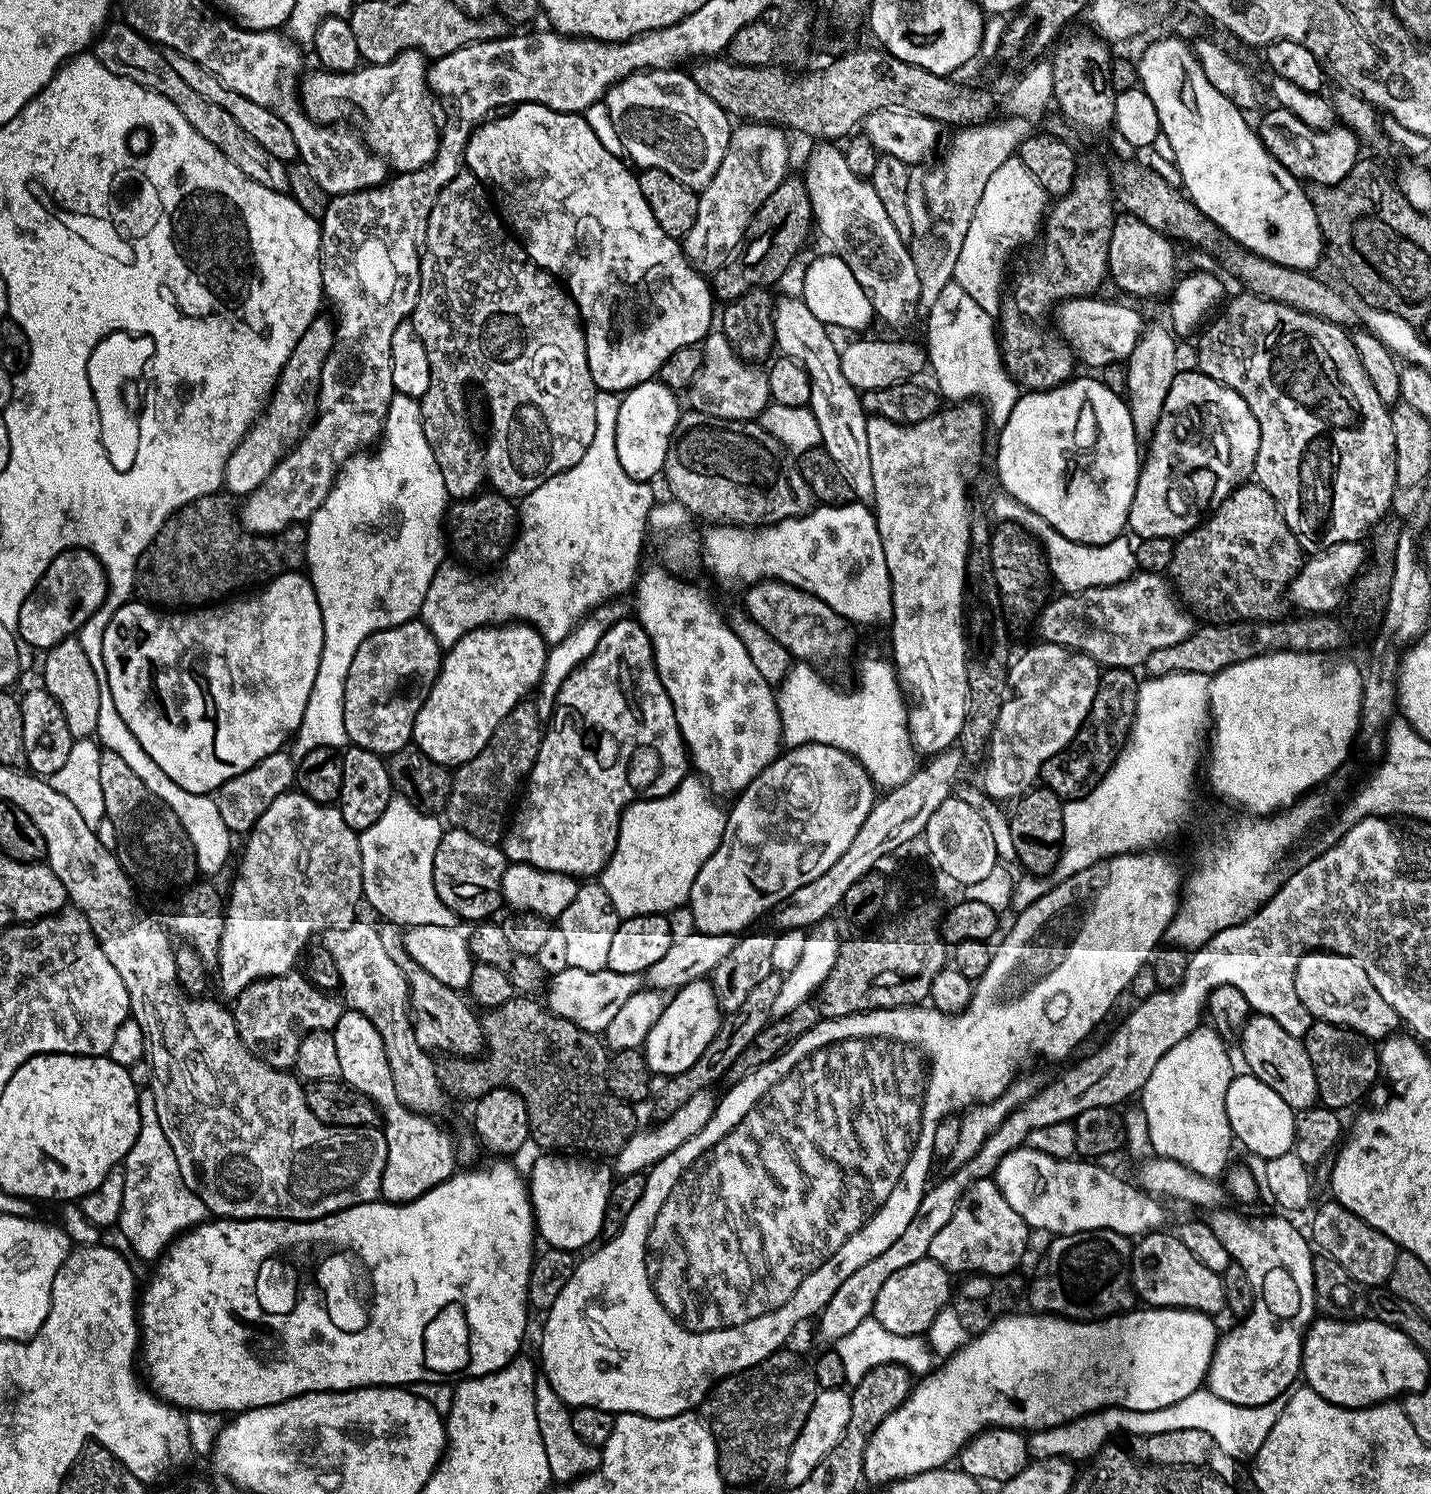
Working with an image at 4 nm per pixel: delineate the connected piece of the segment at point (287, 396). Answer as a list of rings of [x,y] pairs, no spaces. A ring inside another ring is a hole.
[[[320,314],[310,322],[306,334],[298,338],[298,346],[290,350],[290,358],[286,358],[286,366],[282,366],[276,386],[272,389],[263,412],[252,423],[251,430],[244,435],[242,442],[238,442],[238,446],[232,451],[224,467],[223,487],[229,488],[227,491],[233,497],[234,495],[237,498],[249,496],[260,486],[270,474],[270,470],[278,466],[278,462],[286,455],[288,449],[311,425],[316,414],[316,387],[322,374],[324,360],[330,354],[335,340],[333,321],[329,317],[327,320],[324,314]]]

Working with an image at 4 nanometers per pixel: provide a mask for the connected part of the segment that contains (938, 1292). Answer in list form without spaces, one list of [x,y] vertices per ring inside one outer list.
[[[927,1258],[910,1262],[910,1266],[902,1266],[902,1270],[886,1278],[882,1290],[878,1290],[878,1298],[874,1298],[871,1319],[886,1326],[890,1334],[924,1336],[938,1312],[949,1307],[954,1292],[952,1280],[953,1277],[938,1262]]]

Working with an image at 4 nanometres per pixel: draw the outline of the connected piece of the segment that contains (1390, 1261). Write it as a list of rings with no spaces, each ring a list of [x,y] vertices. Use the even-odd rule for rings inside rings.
[[[1328,1198],[1328,1201],[1313,1214],[1310,1240],[1321,1253],[1342,1262],[1343,1268],[1350,1273],[1350,1278],[1369,1289],[1376,1290],[1387,1285],[1390,1270],[1394,1270],[1398,1251],[1396,1243],[1386,1238],[1382,1230],[1374,1230],[1370,1222],[1362,1222],[1358,1214],[1350,1214],[1350,1210],[1346,1210],[1346,1206],[1342,1206],[1334,1198]]]

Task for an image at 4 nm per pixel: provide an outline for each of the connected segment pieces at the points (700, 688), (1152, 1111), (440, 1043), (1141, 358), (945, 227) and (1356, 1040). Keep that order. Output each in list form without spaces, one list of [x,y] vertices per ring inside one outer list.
[[[664,570],[659,571],[641,571],[637,575],[634,616],[652,643],[658,678],[674,706],[691,767],[703,777],[717,797],[732,798],[750,786],[750,782],[781,755],[784,731],[776,705],[776,692],[773,685],[762,678],[762,674],[758,674],[754,662],[750,662],[750,654],[746,654],[746,646],[732,629],[731,623],[725,617],[724,620],[720,617],[719,610],[694,585],[684,581],[687,579],[677,578]]]
[[[1201,1026],[1194,1029],[1182,1042],[1177,1042],[1162,1058],[1158,1058],[1158,1066],[1150,1070],[1150,1078],[1146,1078],[1144,1087],[1138,1093],[1138,1104],[1146,1112],[1150,1142],[1157,1157],[1180,1162],[1194,1174],[1202,1174],[1211,1180],[1223,1177],[1229,1167],[1228,1155],[1232,1152],[1234,1137],[1230,1118],[1226,1118],[1226,1092],[1230,1090],[1230,1082],[1234,1075],[1232,1060],[1228,1057],[1229,1045],[1215,1028]]]
[[[384,922],[381,925],[378,931],[382,947],[399,966],[408,983],[408,1002],[414,1013],[412,1029],[414,1038],[418,1038],[418,1046],[432,1054],[475,1057],[481,1051],[484,1031],[481,1021],[475,1016],[477,1013],[473,1005],[457,989],[438,982],[434,974],[426,974],[426,970],[422,970],[422,966],[418,966],[418,962],[414,962],[410,954],[406,954],[404,938],[397,925],[391,922]]]
[[[1149,323],[1141,332],[1140,341],[1136,343],[1126,361],[1126,367],[1128,367],[1126,399],[1130,418],[1134,422],[1136,439],[1140,442],[1147,441],[1151,437],[1162,412],[1162,406],[1166,402],[1166,394],[1170,394],[1170,386],[1178,371],[1178,365],[1176,365],[1177,337],[1165,325],[1164,328],[1160,324]]]
[[[996,119],[953,131],[956,133],[937,164],[916,166],[909,171],[906,206],[910,206],[910,247],[920,279],[921,309],[934,306],[942,289],[953,283],[952,275],[958,263],[958,253],[962,250],[962,241],[974,218],[974,210],[978,210],[978,202],[982,202],[982,193],[986,190],[986,182],[990,182],[990,174],[994,174],[1002,162],[1017,155],[1020,143],[1030,134],[1024,120]]]
[[[1325,1020],[1312,1023],[1303,1041],[1314,1066],[1314,1078],[1318,1078],[1318,1100],[1323,1107],[1345,1110],[1351,1104],[1359,1105],[1371,1093],[1380,1074],[1380,1053],[1373,1041]]]

